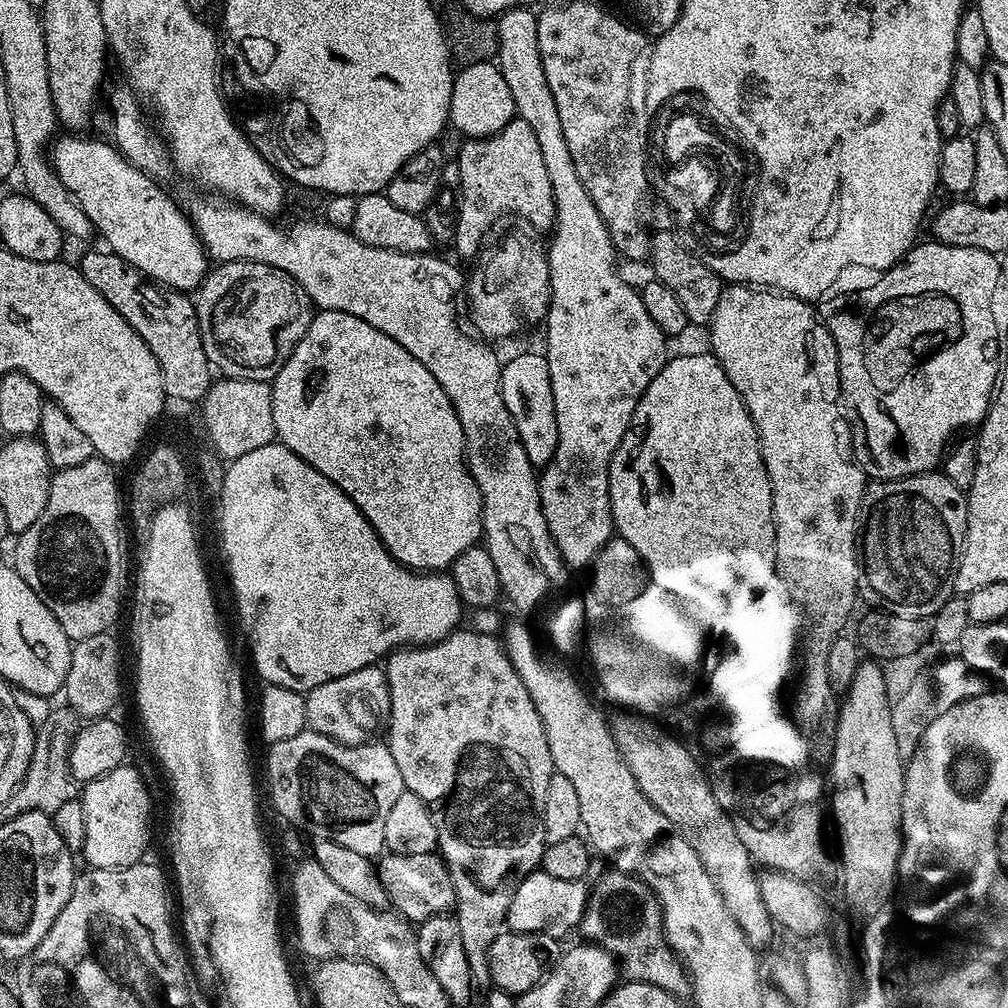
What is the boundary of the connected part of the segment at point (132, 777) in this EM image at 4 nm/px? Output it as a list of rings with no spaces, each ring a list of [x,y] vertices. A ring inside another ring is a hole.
[[[128,767],[115,768],[83,785],[79,797],[82,810],[86,810],[86,838],[82,857],[88,868],[125,868],[145,859],[152,800],[140,781],[139,770]]]

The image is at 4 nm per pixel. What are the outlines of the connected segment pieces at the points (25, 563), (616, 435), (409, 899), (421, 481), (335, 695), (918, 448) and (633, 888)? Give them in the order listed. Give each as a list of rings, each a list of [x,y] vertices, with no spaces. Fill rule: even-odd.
[[[99,458],[59,469],[52,478],[46,510],[42,510],[34,526],[15,537],[16,573],[38,594],[38,598],[42,598],[42,602],[46,602],[50,614],[58,618],[58,626],[66,630],[73,642],[109,631],[120,616],[124,591],[130,588],[124,532],[120,529],[120,484],[116,481],[116,472],[117,469],[107,460]]]
[[[529,7],[511,8],[501,13],[496,22],[499,50],[496,64],[514,97],[516,115],[538,138],[546,174],[554,194],[556,223],[551,229],[552,241],[546,244],[548,273],[550,274],[550,302],[548,303],[548,337],[543,351],[550,366],[550,390],[554,390],[554,410],[558,422],[558,446],[554,458],[539,473],[540,505],[546,518],[546,526],[560,551],[560,557],[569,569],[587,569],[595,560],[602,546],[614,535],[610,510],[610,462],[632,421],[634,410],[650,382],[663,370],[670,359],[669,337],[650,318],[646,306],[642,306],[639,291],[631,288],[616,269],[618,253],[606,230],[598,206],[590,202],[578,170],[574,170],[574,158],[570,158],[570,146],[566,146],[566,134],[562,134],[562,121],[558,106],[546,81],[538,50],[538,24],[535,11]]]
[[[388,852],[378,860],[380,881],[388,895],[388,903],[409,922],[429,920],[432,916],[448,914],[456,904],[456,891],[448,867],[436,852],[398,854]]]
[[[317,311],[313,315],[306,334],[302,334],[298,346],[294,346],[290,358],[286,358],[282,370],[278,370],[278,374],[270,383],[276,440],[285,444],[294,454],[298,454],[298,458],[302,458],[310,466],[314,466],[314,470],[318,470],[318,474],[326,474],[326,478],[330,478],[330,482],[337,484],[350,498],[350,502],[354,502],[354,506],[358,506],[358,510],[362,510],[362,514],[368,519],[370,526],[374,526],[378,538],[386,546],[388,553],[402,566],[406,566],[414,572],[443,573],[445,570],[451,569],[458,554],[475,548],[481,543],[484,535],[482,494],[478,490],[478,482],[474,482],[468,469],[468,462],[464,458],[462,422],[458,422],[458,414],[454,410],[450,398],[446,398],[446,390],[442,390],[438,378],[434,378],[434,374],[430,374],[430,370],[426,370],[426,366],[422,366],[422,362],[418,362],[418,358],[414,358],[414,354],[410,354],[398,342],[394,342],[394,338],[382,334],[382,330],[374,330],[374,326],[370,326],[370,322],[362,322],[362,318],[354,318],[354,314]]]
[[[373,666],[354,670],[342,678],[322,682],[304,697],[306,702],[307,727],[321,732],[340,744],[367,744],[375,741],[376,736],[385,731],[390,718],[390,686],[388,674],[383,667]]]
[[[917,243],[904,255],[904,259],[897,267],[888,269],[881,280],[874,282],[874,286],[855,293],[851,297],[852,305],[834,313],[828,320],[828,332],[836,343],[836,360],[840,363],[840,392],[844,395],[843,407],[846,409],[846,419],[852,433],[852,450],[856,463],[860,465],[865,477],[873,481],[901,480],[907,476],[916,476],[919,472],[933,471],[946,455],[944,447],[947,446],[948,439],[959,428],[968,428],[971,424],[979,426],[984,423],[984,417],[988,415],[988,408],[992,405],[992,397],[998,387],[998,373],[1002,364],[1001,361],[996,361],[1000,344],[996,341],[996,312],[992,309],[992,299],[996,296],[996,283],[1000,280],[997,253],[974,250],[970,246],[931,243]]]
[[[615,870],[602,873],[596,885],[591,885],[588,908],[580,919],[578,932],[585,941],[607,950],[628,980],[656,984],[672,996],[689,995],[688,972],[668,945],[658,898],[636,876]]]

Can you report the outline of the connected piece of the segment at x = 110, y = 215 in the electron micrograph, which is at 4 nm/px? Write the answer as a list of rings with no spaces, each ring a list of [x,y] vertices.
[[[64,134],[50,148],[53,170],[70,195],[80,204],[86,217],[97,233],[104,235],[109,249],[115,252],[130,266],[134,266],[143,276],[166,288],[185,294],[199,288],[210,271],[210,257],[204,251],[204,243],[196,234],[196,227],[188,219],[187,211],[180,208],[159,188],[157,181],[148,176],[141,168],[134,166],[107,139],[83,140],[80,134]]]

